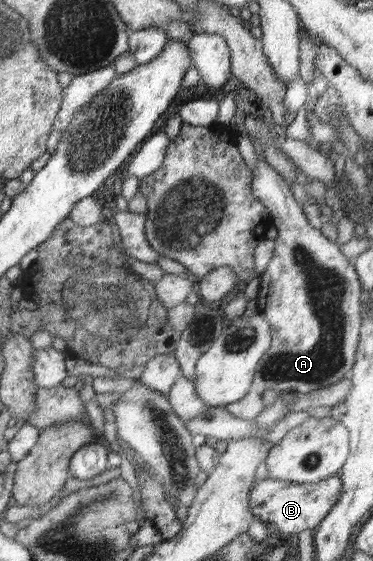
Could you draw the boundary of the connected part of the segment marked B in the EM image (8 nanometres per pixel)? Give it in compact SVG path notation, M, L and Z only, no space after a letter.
M340 475L312 484L259 478L258 484L255 484L252 490L252 510L258 521L270 522L282 536L298 534L306 529L314 530L318 527L341 498L343 490Z

